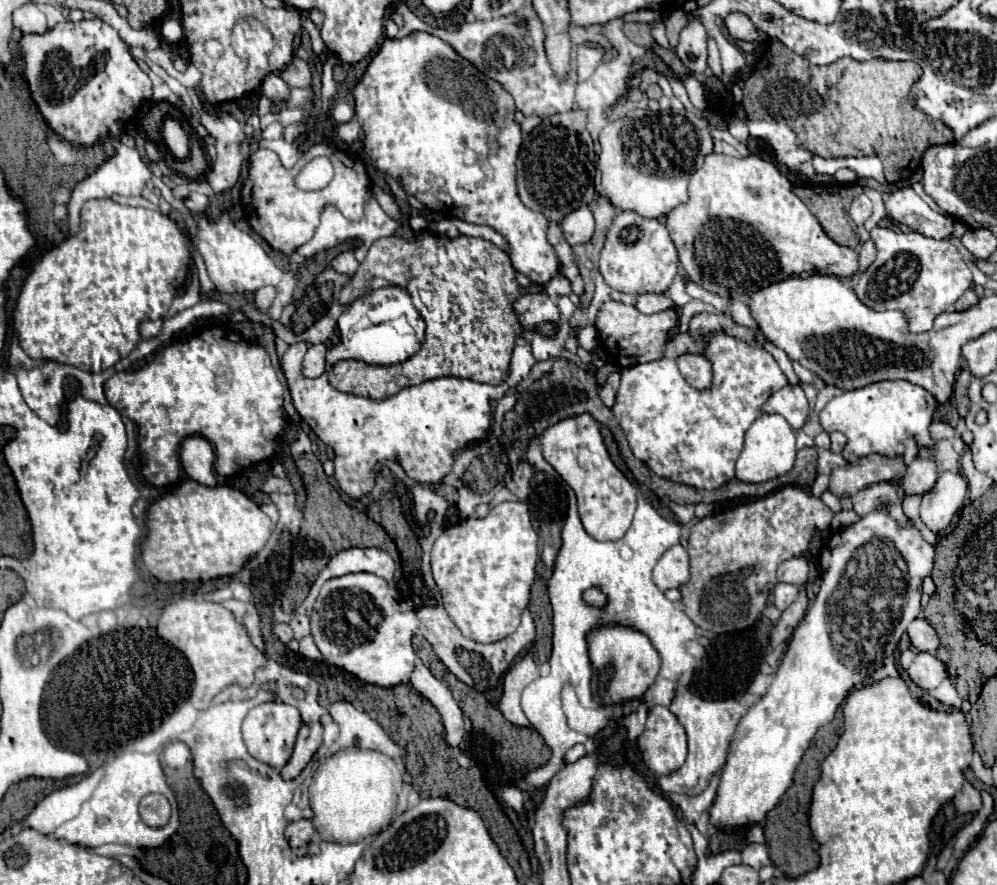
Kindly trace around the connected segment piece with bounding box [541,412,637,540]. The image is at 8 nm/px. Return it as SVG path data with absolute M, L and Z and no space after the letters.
M589 412L561 420L541 434L541 448L545 460L575 490L585 530L595 540L621 540L631 526L637 490L611 462L599 432L599 422Z

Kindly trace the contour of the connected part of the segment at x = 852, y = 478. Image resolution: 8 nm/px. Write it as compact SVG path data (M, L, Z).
M869 454L859 458L855 464L839 466L831 472L829 490L835 496L851 496L869 484L891 484L897 488L897 498L903 502L905 494L899 488L905 476L905 462L903 456L883 456L883 454Z

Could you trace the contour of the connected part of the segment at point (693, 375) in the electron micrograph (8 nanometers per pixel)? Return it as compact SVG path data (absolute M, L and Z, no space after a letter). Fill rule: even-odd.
M685 354L679 356L679 370L685 376L685 380L699 390L709 388L711 384L711 368L709 362L703 356L693 356L693 354Z

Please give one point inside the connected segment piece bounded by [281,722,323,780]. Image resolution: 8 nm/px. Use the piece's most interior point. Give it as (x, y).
(309, 739)

